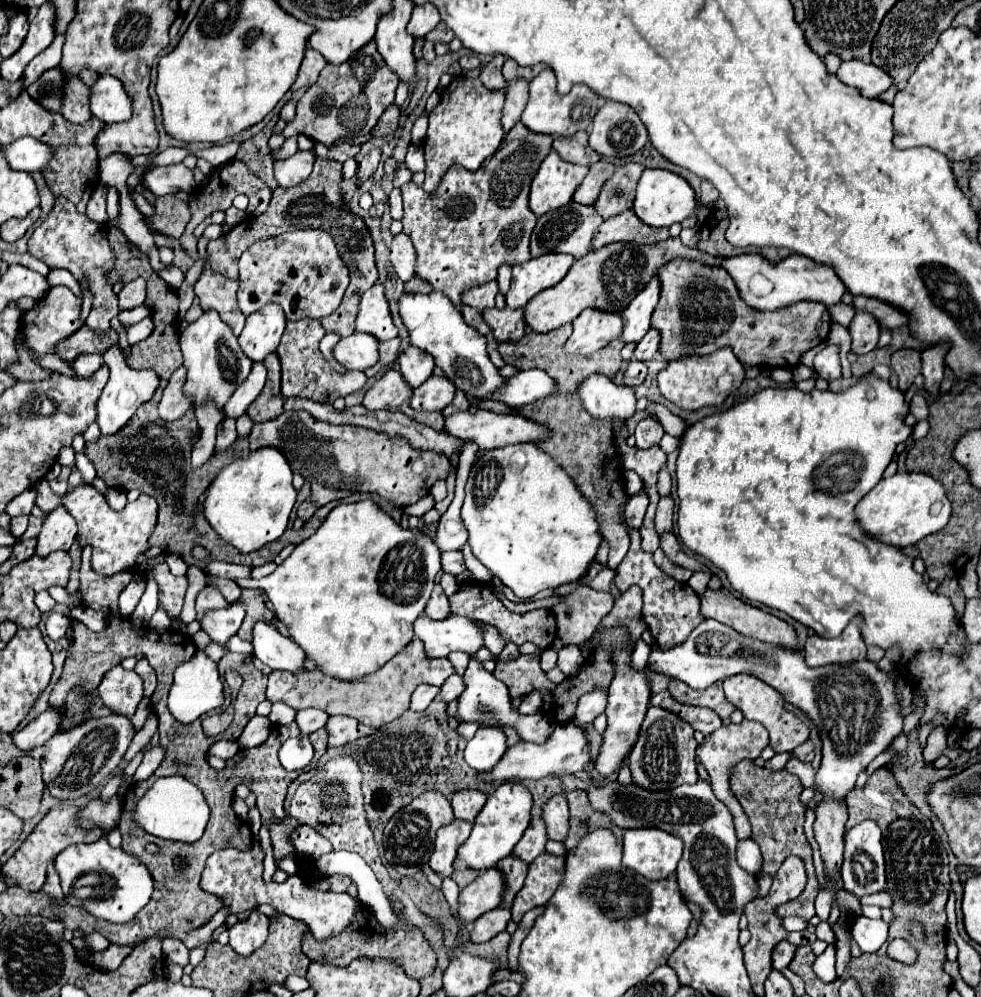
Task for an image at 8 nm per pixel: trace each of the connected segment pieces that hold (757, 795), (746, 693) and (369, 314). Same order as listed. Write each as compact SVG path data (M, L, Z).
M744 759L744 761L736 763L736 767L732 767L732 771L730 771L730 789L750 819L752 839L758 843L758 847L762 851L762 857L764 857L762 871L766 875L774 877L778 867L782 865L782 861L788 855L798 855L806 863L806 875L808 875L806 889L802 891L800 897L776 907L776 915L780 919L782 917L802 917L808 921L814 915L814 899L816 899L816 891L818 891L818 879L816 879L814 865L812 865L812 847L810 847L810 843L804 835L804 829L802 829L804 805L798 799L800 791L802 791L800 779L796 775L788 773L786 769L770 773L768 769L758 767L752 761Z
M740 673L740 675L728 677L728 679L724 679L724 693L726 693L728 701L732 705L736 705L744 713L746 719L760 721L768 729L768 733L770 733L770 747L776 753L782 753L782 751L792 753L800 743L804 743L808 739L808 725L804 725L796 715L788 713L784 709L782 695L774 687L764 683L762 679L756 679L754 675L748 675L748 673Z
M382 283L372 285L362 295L360 311L356 317L356 331L376 335L380 341L390 341L398 337L398 327L394 325Z

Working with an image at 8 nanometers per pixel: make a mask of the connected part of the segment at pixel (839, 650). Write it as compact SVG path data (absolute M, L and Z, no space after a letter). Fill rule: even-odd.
M854 617L840 637L822 639L820 635L808 635L804 645L804 659L808 667L820 667L830 663L860 661L866 657L866 643L860 635L862 619Z

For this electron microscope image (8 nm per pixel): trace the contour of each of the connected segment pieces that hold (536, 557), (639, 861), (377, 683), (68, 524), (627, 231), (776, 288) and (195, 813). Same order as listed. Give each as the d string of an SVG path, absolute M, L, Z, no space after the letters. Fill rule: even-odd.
M516 443L478 453L466 483L462 519L472 535L472 541L468 543L474 555L520 599L528 599L542 589L556 589L558 585L580 579L602 541L592 505L580 495L568 473L534 443Z
M626 829L622 863L656 881L676 871L682 857L682 843L676 835L662 829Z
M412 639L412 643L408 643L408 647L404 651L400 651L400 655L392 657L384 667L380 667L380 671L376 671L376 675L368 675L368 679L360 679L356 683L344 683L344 681L332 679L318 669L300 671L300 675L276 669L270 673L266 697L272 703L284 701L290 707L294 707L296 711L306 709L306 707L316 707L316 709L326 711L328 715L346 715L346 717L354 717L360 723L370 725L370 727L384 727L386 723L398 719L408 709L410 695L418 685L428 683L428 685L440 687L444 683L444 679L450 677L452 673L454 673L454 669L448 659L444 659L444 657L430 659L424 653L424 643L420 643L420 639Z
M60 505L44 521L42 531L38 535L36 553L44 557L44 555L48 555L52 551L70 549L70 545L76 539L76 533L78 533L76 519L66 511L66 507Z
M628 209L606 219L600 225L592 241L592 249L600 249L616 241L634 241L634 243L650 245L656 241L666 241L668 237L670 237L668 227L650 227L644 221L640 221L632 209Z
M748 253L722 259L722 267L730 271L740 291L740 297L744 297L744 301L758 311L776 311L798 301L820 301L826 307L832 307L842 303L842 297L846 295L846 285L832 267L816 263L804 255L790 255L774 265L768 259L760 257L758 253Z
M180 775L158 779L150 787L150 791L140 799L140 803L136 803L136 823L140 823L144 831L162 839L192 843L202 837L208 817L210 817L210 809L202 791Z

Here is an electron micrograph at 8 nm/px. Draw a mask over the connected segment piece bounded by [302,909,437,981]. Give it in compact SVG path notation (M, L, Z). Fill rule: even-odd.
M360 909L360 915L356 915L356 919L352 919L352 923L336 937L320 943L316 941L312 935L308 935L302 943L302 951L312 959L312 961L324 961L336 967L344 967L348 965L352 959L390 959L390 961L398 961L402 963L406 975L410 975L412 979L424 979L428 975L434 973L436 969L437 959L432 951L432 947L428 945L428 941L424 939L422 931L414 925L410 925L408 921L402 921L402 927L398 929L386 929L380 923L376 923L374 915L368 909Z

